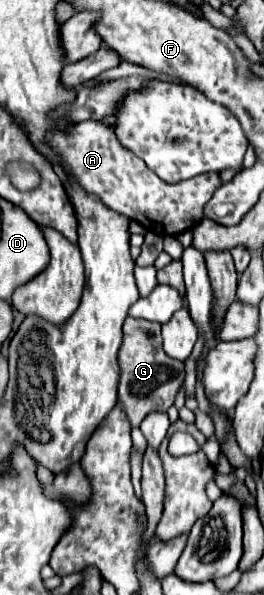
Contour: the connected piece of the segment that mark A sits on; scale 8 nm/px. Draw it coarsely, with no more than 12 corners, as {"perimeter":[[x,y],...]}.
{"perimeter":[[114,128],[50,132],[84,190],[146,230],[202,220],[218,172],[162,182]]}

